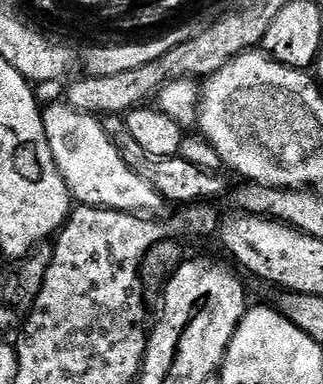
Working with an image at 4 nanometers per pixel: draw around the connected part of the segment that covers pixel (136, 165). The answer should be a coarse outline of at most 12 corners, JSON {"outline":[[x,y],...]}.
{"outline":[[107,123],[119,157],[166,204],[217,201],[229,183],[185,159],[155,157]]}

